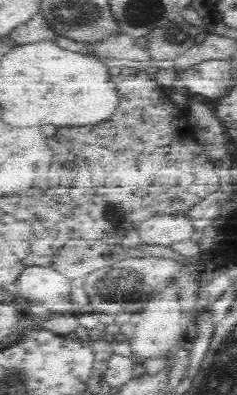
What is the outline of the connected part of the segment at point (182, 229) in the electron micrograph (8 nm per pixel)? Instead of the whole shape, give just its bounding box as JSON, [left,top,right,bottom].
[138,214,196,246]

